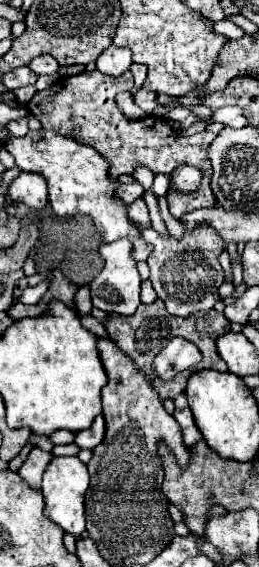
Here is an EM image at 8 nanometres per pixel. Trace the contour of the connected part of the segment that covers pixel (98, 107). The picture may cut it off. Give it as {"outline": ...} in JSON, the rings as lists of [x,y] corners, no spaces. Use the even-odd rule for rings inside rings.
{"outline":[[[99,70],[81,72],[77,76],[59,78],[51,88],[37,92],[27,104],[27,108],[43,124],[43,128],[49,128],[63,136],[71,136],[79,144],[91,146],[99,154],[103,154],[103,158],[109,162],[109,176],[113,180],[117,180],[117,176],[121,174],[133,174],[137,166],[147,166],[155,174],[157,172],[171,174],[183,162],[199,168],[205,174],[205,178],[197,194],[183,196],[183,194],[177,194],[175,190],[167,192],[169,212],[173,214],[173,218],[179,220],[183,214],[193,212],[197,208],[215,206],[215,198],[209,188],[211,166],[207,158],[207,148],[213,142],[215,134],[201,132],[201,134],[185,138],[177,130],[173,130],[163,118],[151,116],[141,120],[127,120],[115,104],[115,94],[119,90],[131,90],[131,88],[133,88],[133,82],[125,78],[105,76]]]}

